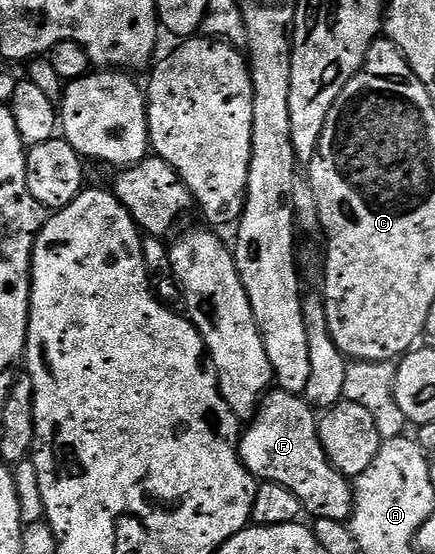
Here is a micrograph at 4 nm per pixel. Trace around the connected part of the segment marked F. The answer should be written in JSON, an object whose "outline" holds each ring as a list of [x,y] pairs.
{"outline":[[[270,389],[257,407],[257,416],[239,438],[241,463],[261,482],[283,484],[299,496],[301,509],[310,519],[348,522],[355,513],[355,495],[350,479],[331,465],[323,452],[314,407],[300,394]]]}

